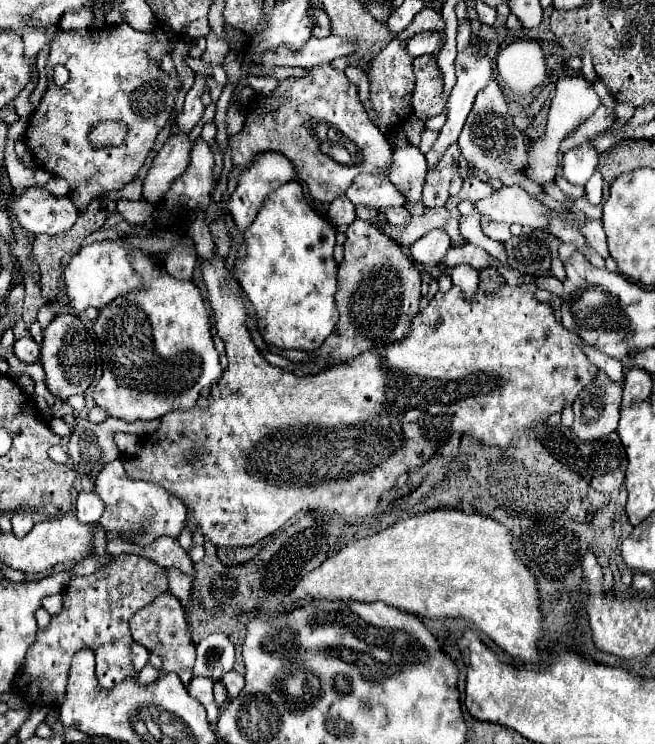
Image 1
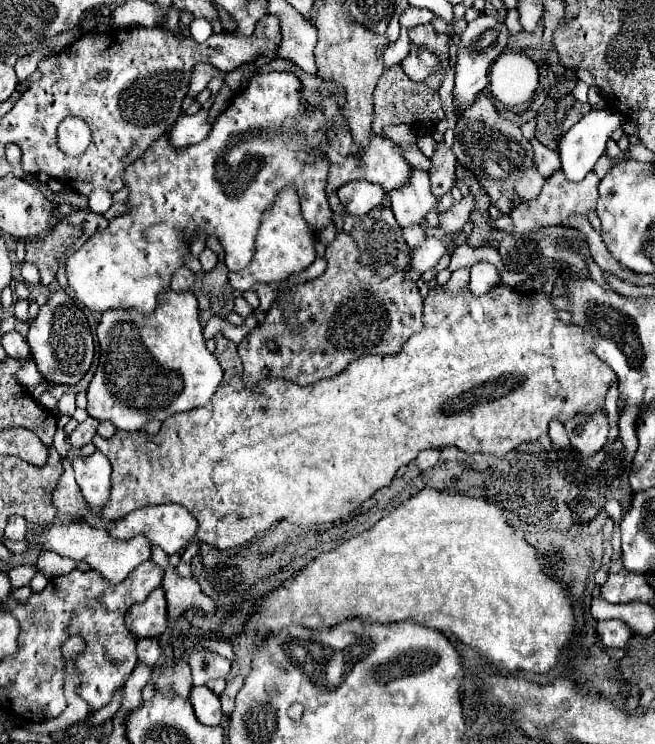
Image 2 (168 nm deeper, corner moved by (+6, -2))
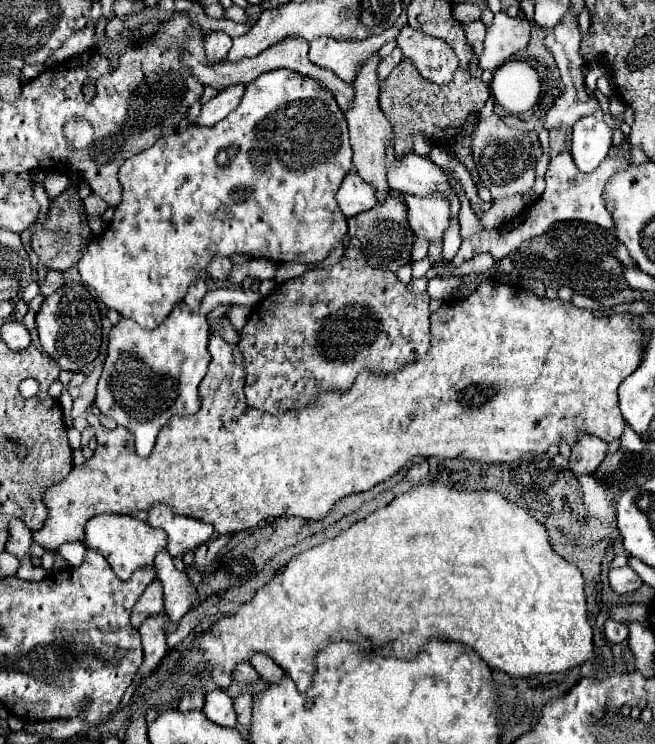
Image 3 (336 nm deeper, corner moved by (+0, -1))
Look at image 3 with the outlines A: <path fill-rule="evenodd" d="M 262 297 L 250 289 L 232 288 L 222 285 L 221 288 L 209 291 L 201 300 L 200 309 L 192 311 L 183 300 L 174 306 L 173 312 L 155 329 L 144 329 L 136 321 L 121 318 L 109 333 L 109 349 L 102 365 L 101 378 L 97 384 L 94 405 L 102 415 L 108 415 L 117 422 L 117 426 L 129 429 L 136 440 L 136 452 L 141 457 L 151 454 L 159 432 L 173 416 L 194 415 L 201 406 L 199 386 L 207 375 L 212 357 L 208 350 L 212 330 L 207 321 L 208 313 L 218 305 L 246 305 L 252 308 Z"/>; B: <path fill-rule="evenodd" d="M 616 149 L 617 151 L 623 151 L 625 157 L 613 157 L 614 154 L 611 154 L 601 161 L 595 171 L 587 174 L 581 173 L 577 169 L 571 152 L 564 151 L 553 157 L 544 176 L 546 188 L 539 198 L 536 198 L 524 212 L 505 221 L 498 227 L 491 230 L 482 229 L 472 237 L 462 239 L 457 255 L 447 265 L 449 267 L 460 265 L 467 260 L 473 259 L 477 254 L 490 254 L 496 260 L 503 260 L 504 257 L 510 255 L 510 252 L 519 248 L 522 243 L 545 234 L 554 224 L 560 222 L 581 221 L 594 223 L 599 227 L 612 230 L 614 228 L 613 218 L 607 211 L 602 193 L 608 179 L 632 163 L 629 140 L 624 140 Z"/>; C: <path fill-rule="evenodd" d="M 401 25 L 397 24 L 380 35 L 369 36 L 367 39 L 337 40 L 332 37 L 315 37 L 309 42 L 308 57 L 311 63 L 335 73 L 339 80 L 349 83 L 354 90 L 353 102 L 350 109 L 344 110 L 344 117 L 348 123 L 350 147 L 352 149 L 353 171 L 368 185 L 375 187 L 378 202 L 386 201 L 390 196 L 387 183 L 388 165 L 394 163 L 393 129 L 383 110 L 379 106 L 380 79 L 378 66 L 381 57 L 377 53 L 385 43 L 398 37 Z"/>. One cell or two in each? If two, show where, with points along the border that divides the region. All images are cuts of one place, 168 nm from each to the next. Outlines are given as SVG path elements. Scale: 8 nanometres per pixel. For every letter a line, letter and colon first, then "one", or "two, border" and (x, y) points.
A: one
B: one
C: two, border (376, 52), (374, 51), (365, 60), (350, 83)

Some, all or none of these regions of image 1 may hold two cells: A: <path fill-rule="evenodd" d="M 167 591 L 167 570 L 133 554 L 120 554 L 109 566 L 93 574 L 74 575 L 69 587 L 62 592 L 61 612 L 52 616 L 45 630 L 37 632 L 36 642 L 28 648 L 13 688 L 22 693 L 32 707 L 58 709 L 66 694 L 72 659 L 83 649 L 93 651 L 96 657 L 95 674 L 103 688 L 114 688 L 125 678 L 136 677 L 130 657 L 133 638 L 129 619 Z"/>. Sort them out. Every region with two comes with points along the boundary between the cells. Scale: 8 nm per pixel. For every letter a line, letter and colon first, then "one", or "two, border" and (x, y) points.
A: one

